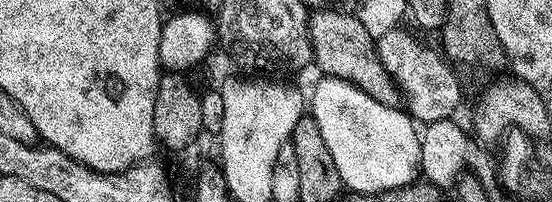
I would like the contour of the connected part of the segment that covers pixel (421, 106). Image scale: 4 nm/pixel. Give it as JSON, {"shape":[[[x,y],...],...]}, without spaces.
{"shape":[[[395,29],[377,38],[376,52],[382,61],[382,65],[386,65],[386,73],[390,73],[390,77],[396,83],[397,89],[400,90],[402,103],[407,114],[411,115],[413,120],[420,125],[453,118],[457,114],[456,110],[453,107],[448,107],[448,109],[444,107],[442,109],[442,105],[440,105],[442,101],[436,95],[438,93],[436,83],[438,81],[434,81],[432,75],[428,73],[430,67],[442,65],[442,60],[444,60],[445,56],[439,50],[436,52],[434,48],[427,47],[424,43],[419,43],[410,32],[402,30]]]}

